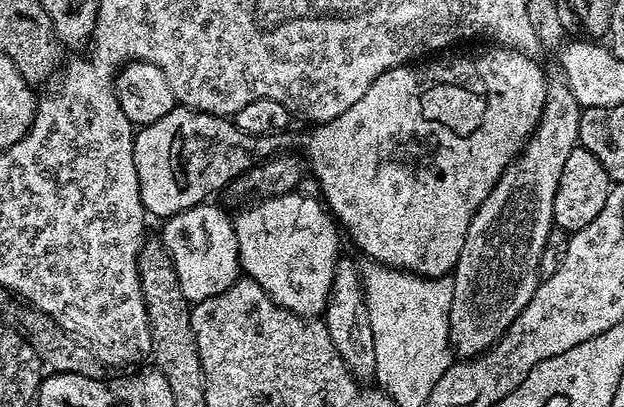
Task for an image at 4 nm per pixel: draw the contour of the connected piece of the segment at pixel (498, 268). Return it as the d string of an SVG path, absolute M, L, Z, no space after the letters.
M565 83L547 84L546 102L542 117L538 120L531 137L527 137L522 152L514 158L514 162L504 170L496 187L480 203L472 223L468 227L468 235L464 247L460 251L460 259L454 265L454 294L450 308L450 344L459 358L469 359L485 353L498 342L508 331L508 327L528 307L528 299L538 289L540 267L540 251L548 239L551 229L555 228L552 203L556 195L556 187L560 183L560 171L564 171L564 163L570 152L578 145L578 132L582 118L582 106L576 95Z

